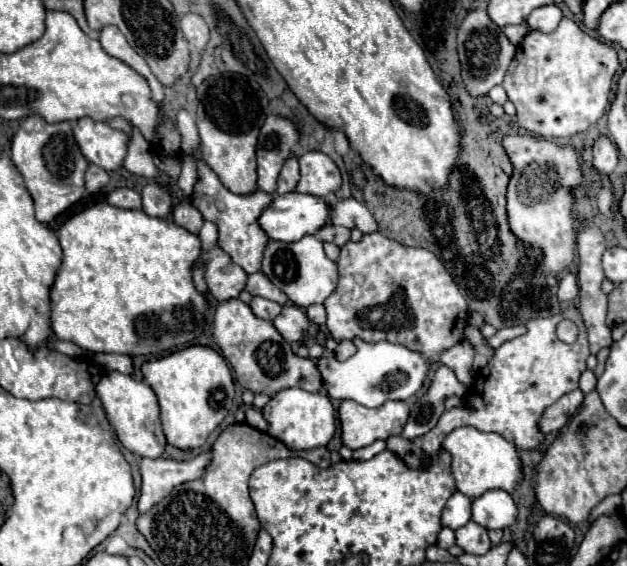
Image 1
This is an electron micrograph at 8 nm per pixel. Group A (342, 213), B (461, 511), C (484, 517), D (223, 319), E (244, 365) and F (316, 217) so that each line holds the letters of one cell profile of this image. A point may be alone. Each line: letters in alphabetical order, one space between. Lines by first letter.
A
B
C
D E
F

